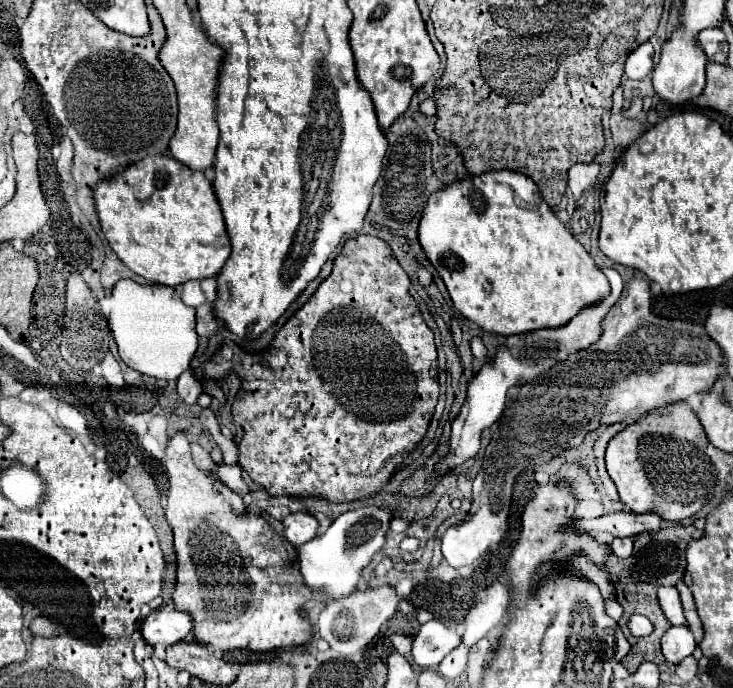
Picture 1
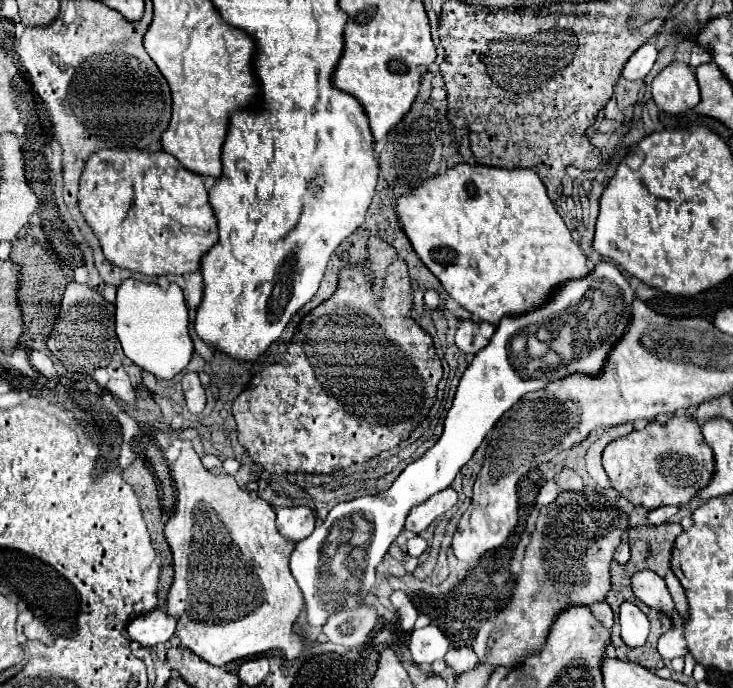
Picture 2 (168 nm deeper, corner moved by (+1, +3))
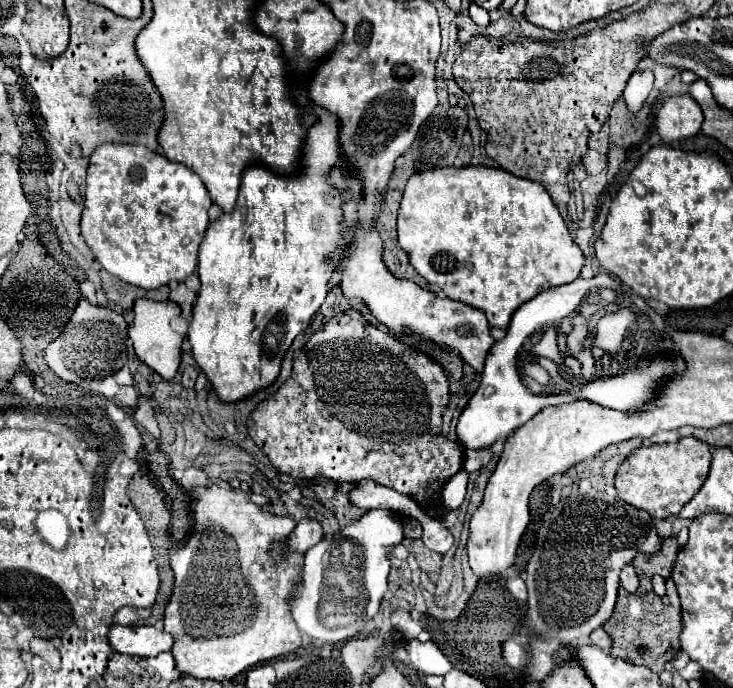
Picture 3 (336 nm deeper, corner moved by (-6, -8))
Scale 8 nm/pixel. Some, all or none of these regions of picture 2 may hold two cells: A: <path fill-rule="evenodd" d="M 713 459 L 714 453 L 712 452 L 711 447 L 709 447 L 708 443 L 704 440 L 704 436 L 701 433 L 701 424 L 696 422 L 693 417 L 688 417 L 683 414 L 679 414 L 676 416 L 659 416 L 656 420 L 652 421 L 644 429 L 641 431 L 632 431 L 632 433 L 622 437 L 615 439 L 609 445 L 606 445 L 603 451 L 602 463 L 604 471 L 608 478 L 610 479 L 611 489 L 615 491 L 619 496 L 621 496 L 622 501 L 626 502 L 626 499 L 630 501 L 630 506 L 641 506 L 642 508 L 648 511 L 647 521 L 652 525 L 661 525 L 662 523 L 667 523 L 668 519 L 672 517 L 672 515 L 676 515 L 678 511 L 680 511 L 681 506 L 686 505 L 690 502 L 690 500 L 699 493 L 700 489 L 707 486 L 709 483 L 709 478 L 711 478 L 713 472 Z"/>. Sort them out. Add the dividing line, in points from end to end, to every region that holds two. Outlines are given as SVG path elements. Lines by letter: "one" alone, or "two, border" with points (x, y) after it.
A: two, border (680, 506), (678, 504), (663, 505), (653, 508), (648, 512)

